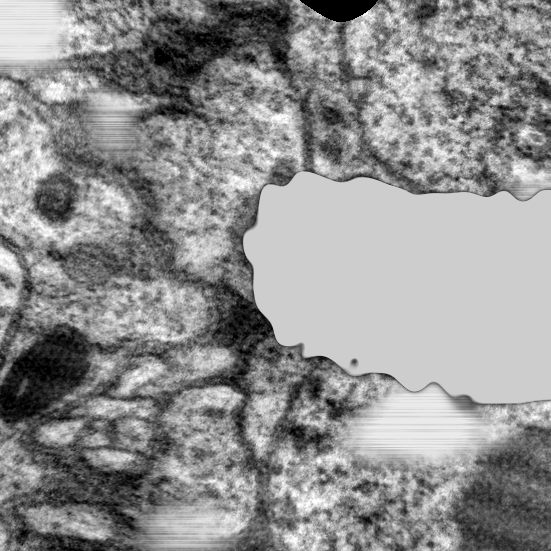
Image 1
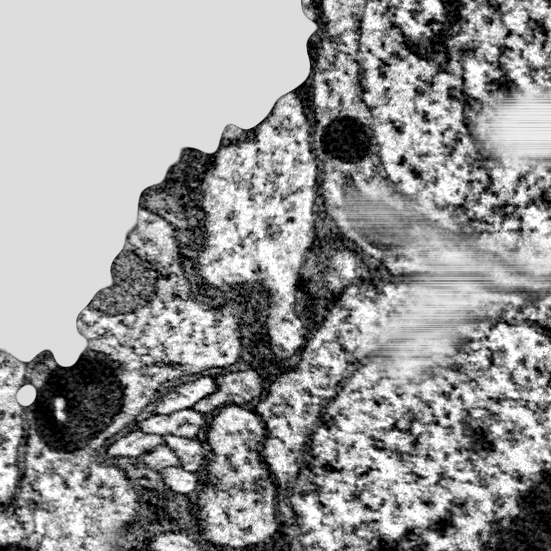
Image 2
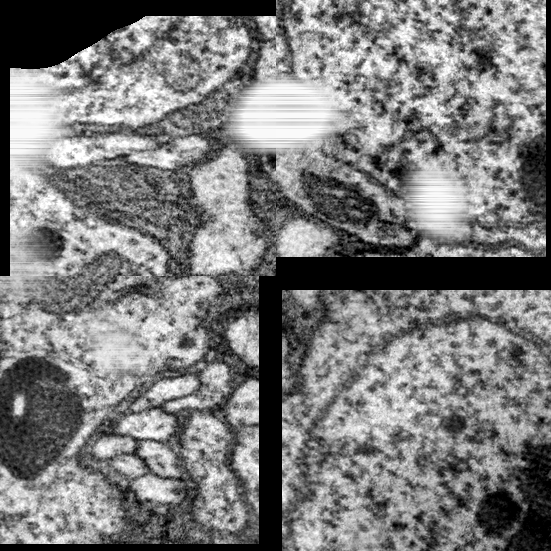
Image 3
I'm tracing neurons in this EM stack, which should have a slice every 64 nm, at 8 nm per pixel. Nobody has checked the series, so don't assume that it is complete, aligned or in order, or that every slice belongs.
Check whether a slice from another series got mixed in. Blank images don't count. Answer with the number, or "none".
none

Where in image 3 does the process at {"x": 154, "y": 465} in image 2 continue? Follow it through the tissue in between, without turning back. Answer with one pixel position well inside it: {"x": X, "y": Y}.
{"x": 129, "y": 465}

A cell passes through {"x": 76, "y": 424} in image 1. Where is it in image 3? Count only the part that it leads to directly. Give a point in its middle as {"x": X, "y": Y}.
{"x": 108, "y": 447}

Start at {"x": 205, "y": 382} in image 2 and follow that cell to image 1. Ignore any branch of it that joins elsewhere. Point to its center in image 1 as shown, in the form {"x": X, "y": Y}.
{"x": 142, "y": 369}

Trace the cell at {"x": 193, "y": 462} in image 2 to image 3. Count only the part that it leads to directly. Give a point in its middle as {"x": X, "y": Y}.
{"x": 162, "y": 461}

